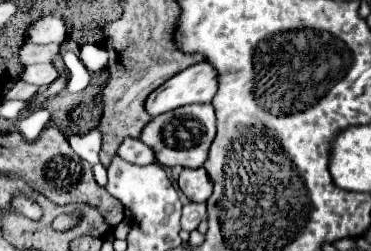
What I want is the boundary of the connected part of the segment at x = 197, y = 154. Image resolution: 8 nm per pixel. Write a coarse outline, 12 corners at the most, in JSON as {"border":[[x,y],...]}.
{"border":[[212,105],[154,117],[140,139],[164,167],[202,167]]}

